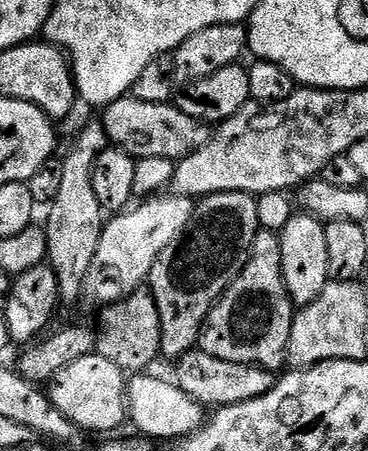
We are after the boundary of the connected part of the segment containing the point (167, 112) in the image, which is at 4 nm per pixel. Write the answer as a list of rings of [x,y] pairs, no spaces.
[[[125,97],[109,103],[103,108],[102,115],[109,144],[122,149],[135,160],[166,157],[179,161],[206,145],[210,138],[209,124],[200,123],[194,117],[186,117],[186,113],[182,113],[172,103],[151,103]]]

